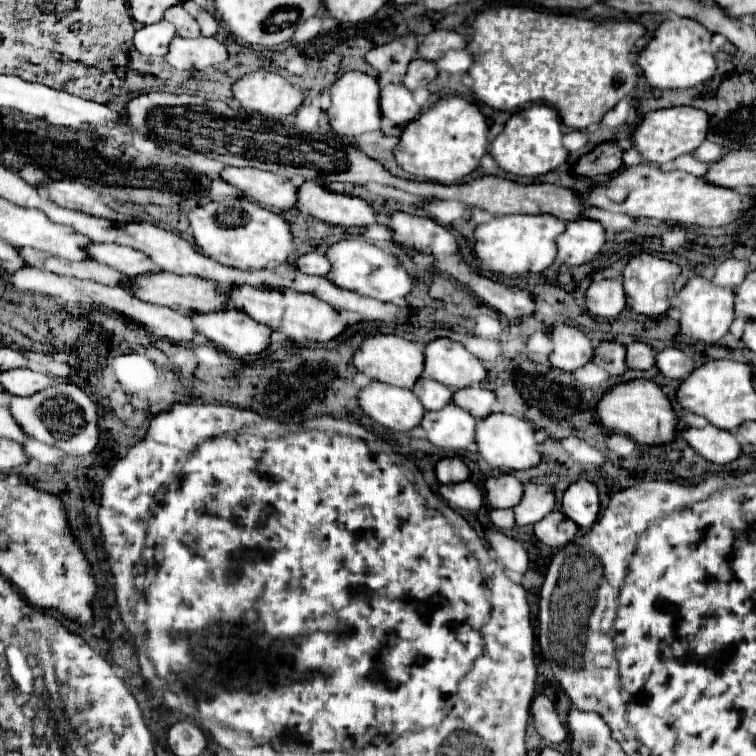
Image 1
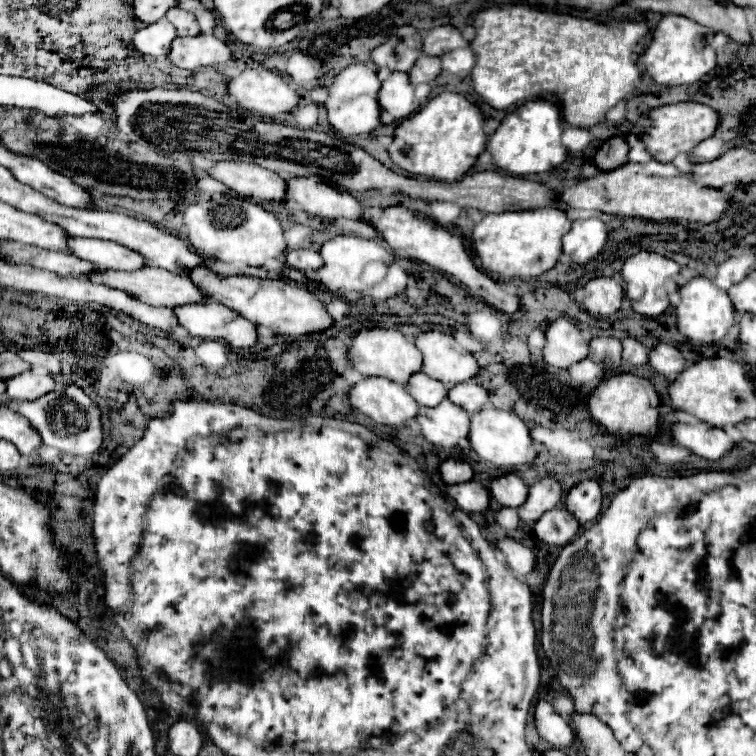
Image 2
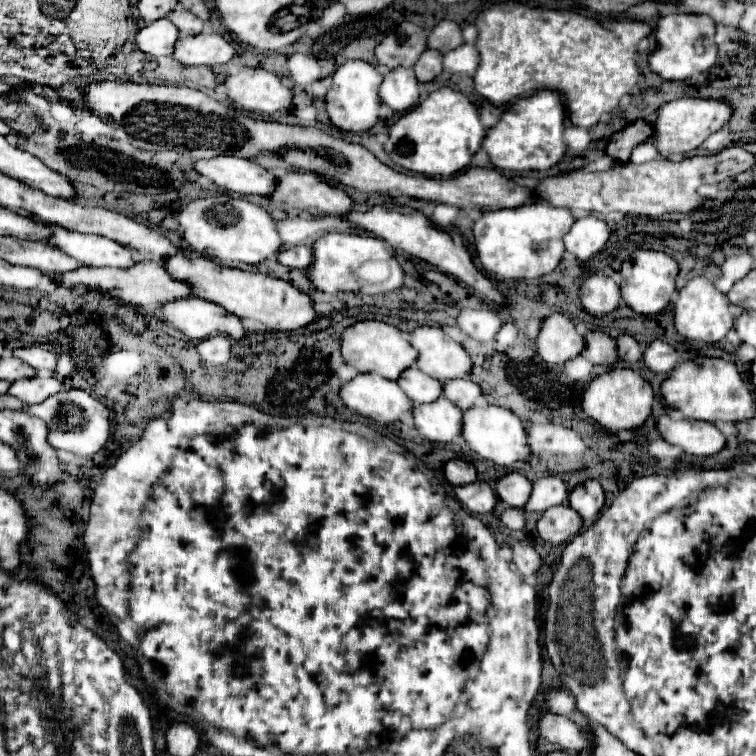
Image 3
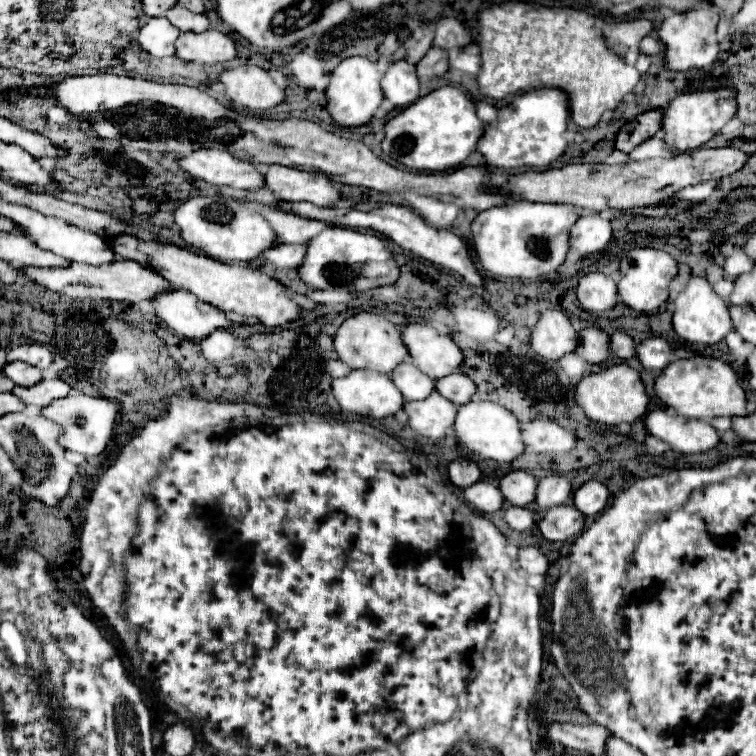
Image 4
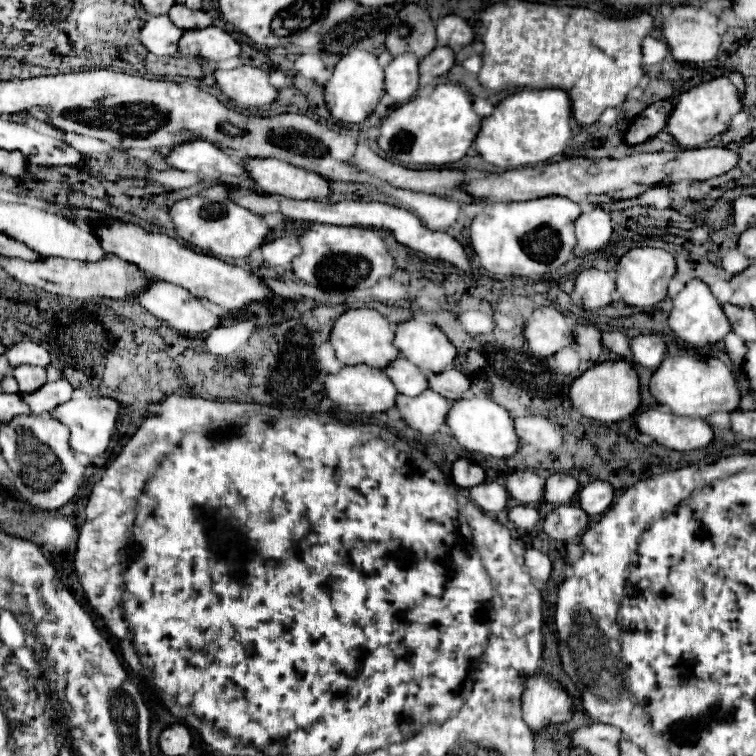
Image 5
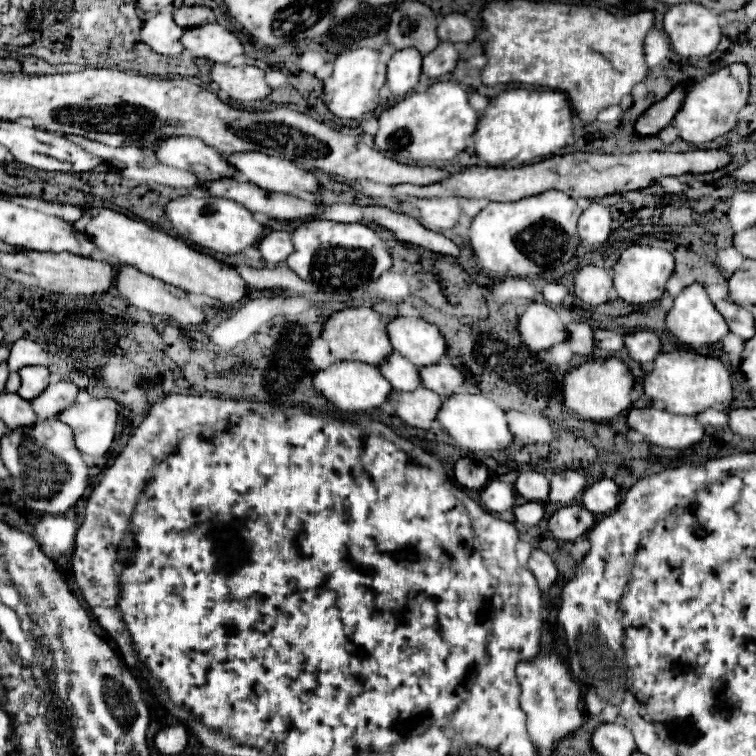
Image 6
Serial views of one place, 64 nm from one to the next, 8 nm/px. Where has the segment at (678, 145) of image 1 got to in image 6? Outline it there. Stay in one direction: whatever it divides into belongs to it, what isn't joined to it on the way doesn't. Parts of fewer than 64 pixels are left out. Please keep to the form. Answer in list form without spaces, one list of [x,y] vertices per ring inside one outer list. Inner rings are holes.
[[[734,62],[706,76],[704,80],[696,82],[690,88],[684,106],[674,118],[676,128],[680,130],[680,138],[684,142],[700,144],[728,134],[730,130],[736,128],[738,112],[748,104],[748,98],[750,98],[750,68],[746,64]]]

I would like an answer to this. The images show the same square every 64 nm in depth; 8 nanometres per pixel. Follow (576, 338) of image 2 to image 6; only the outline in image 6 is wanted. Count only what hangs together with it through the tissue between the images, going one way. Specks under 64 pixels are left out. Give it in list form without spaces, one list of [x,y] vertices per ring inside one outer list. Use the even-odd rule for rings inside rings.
[[[542,302],[528,304],[524,314],[518,318],[518,332],[532,352],[548,350],[550,346],[564,342],[568,336],[558,314]]]

